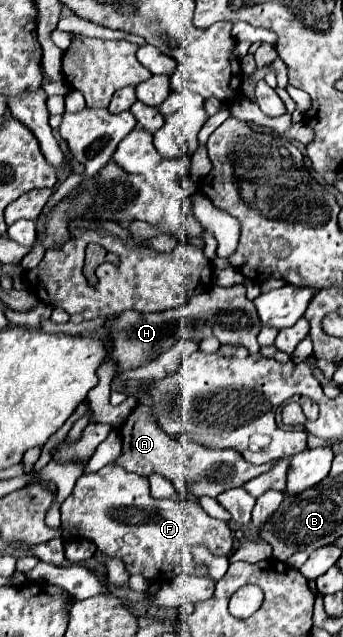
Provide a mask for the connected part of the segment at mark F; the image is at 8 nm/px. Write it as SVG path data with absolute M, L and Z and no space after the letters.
M105 465L95 473L85 473L77 479L73 493L61 503L61 525L65 529L65 539L69 537L85 537L97 545L103 553L111 557L121 557L131 575L143 575L149 583L163 583L163 577L169 579L169 573L177 573L179 569L191 571L193 575L205 575L207 569L193 561L191 549L195 545L207 547L213 555L229 555L233 547L233 537L227 521L215 519L203 511L197 501L181 501L181 499L155 499L149 493L149 481L137 473L129 473L119 465Z

